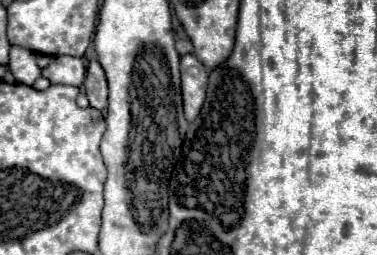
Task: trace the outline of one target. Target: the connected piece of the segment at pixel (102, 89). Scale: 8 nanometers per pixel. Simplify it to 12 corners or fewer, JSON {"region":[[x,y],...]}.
{"region":[[90,60],[84,86],[90,106],[108,106],[108,82],[98,60]]}

